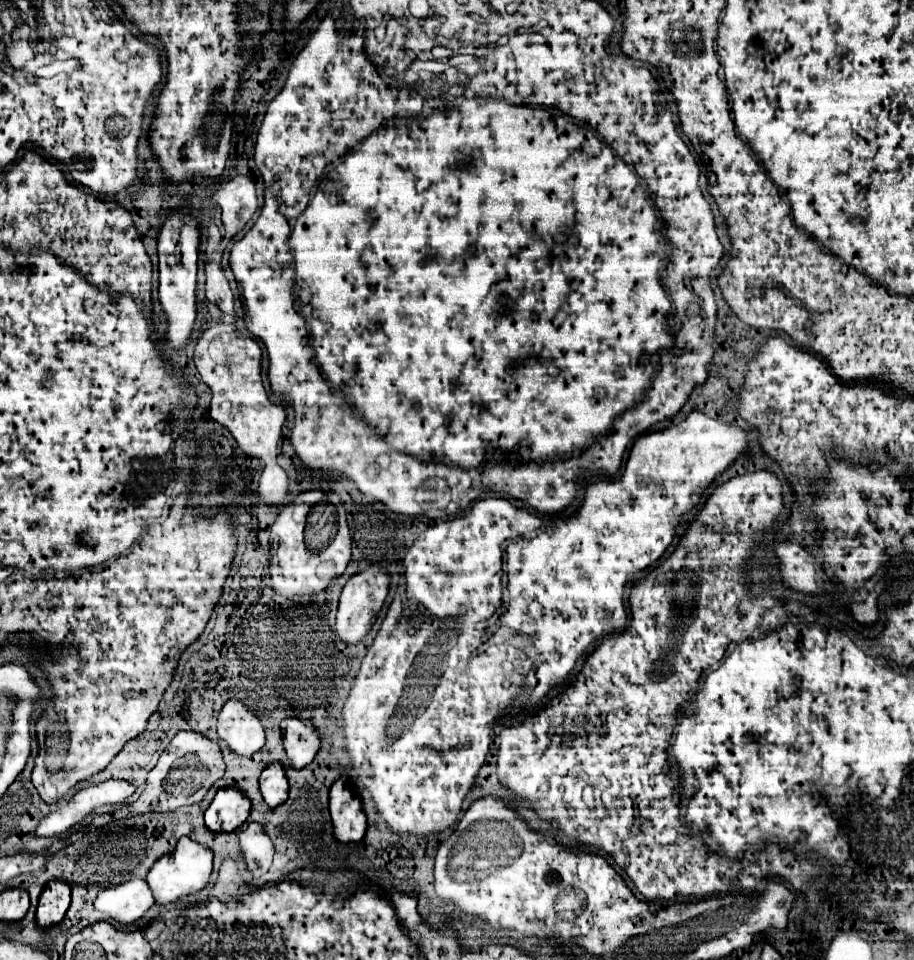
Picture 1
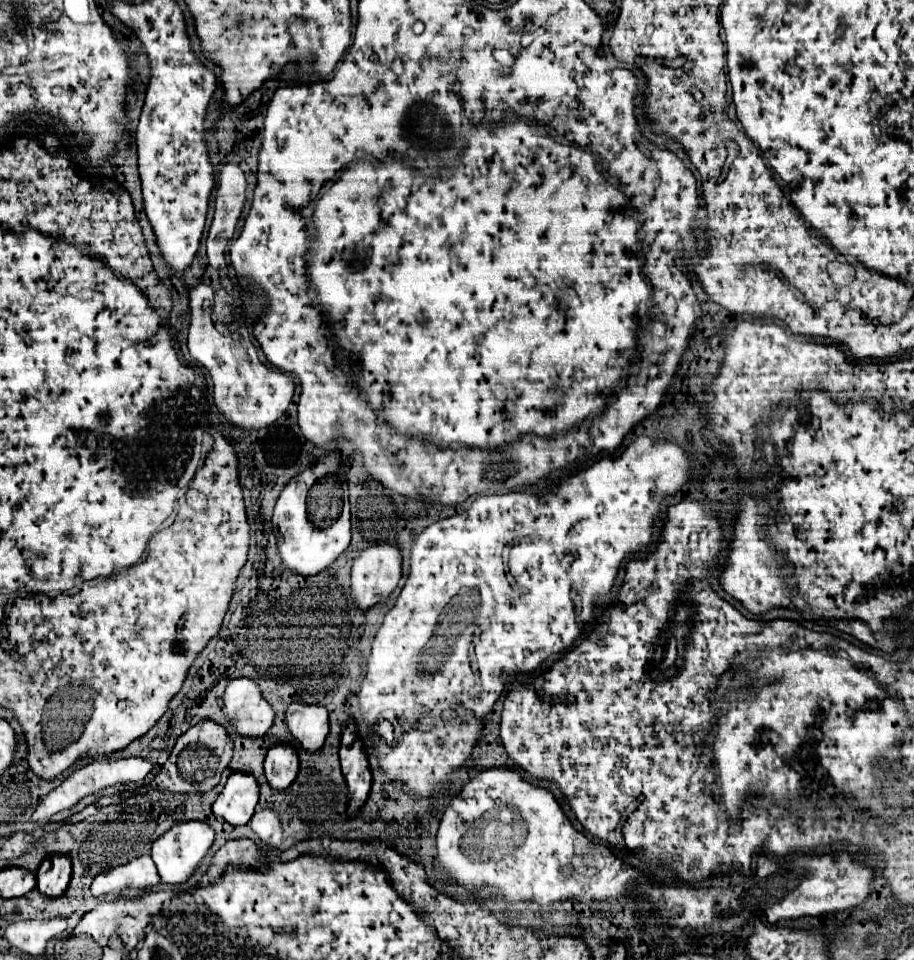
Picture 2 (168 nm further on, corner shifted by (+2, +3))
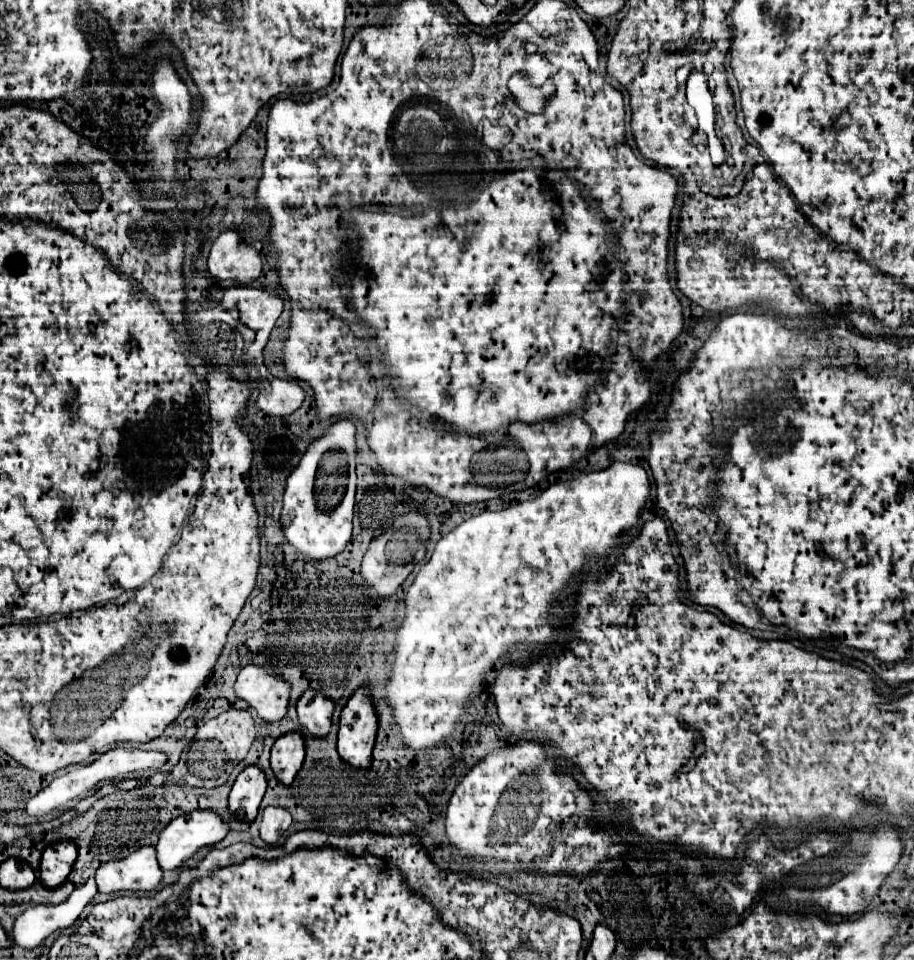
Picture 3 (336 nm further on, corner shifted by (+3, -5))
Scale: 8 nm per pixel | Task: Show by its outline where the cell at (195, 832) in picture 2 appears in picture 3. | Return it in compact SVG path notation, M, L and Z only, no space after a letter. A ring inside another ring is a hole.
M193 811L189 815L177 817L173 819L159 835L159 843L155 845L157 851L157 861L163 873L175 871L179 869L187 859L191 859L201 847L205 845L213 845L219 843L223 837L227 835L227 827L221 819L217 819L217 815L213 815L213 811Z

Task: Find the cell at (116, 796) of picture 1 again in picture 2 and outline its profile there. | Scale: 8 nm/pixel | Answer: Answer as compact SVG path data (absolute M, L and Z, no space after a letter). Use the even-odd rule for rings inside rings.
M124 757L124 759L102 759L102 761L92 761L84 767L80 767L78 771L74 771L70 777L66 777L54 791L50 791L36 807L36 811L32 813L34 821L40 819L48 819L50 815L62 811L62 809L70 809L72 805L76 805L82 797L94 793L94 791L102 791L106 787L114 787L116 783L138 783L142 781L150 771L152 771L152 761L142 759L142 757Z

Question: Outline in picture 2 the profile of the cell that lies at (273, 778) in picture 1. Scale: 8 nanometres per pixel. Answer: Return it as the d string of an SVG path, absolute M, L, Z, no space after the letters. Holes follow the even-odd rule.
M280 743L268 751L266 761L264 761L264 771L266 771L266 779L270 787L274 789L290 787L290 783L298 775L298 769L300 769L300 761L292 745Z

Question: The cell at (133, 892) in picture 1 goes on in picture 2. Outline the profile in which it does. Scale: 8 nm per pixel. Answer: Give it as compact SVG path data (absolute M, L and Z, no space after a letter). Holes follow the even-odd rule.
M142 855L126 865L118 865L106 873L98 873L92 879L90 891L94 897L98 895L138 895L154 885L158 885L158 871L150 855Z

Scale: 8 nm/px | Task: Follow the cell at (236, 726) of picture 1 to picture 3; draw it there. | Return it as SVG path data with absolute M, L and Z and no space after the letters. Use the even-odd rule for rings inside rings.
M245 667L239 673L233 689L235 695L255 709L257 715L267 723L279 721L287 713L289 685L281 677L271 675L261 667Z

